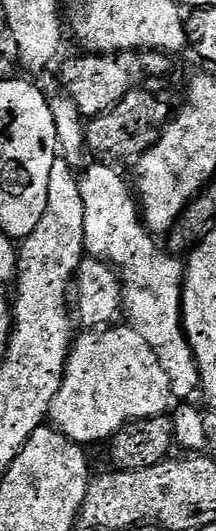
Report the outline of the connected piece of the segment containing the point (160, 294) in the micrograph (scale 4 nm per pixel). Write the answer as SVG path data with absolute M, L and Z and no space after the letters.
M94 163L85 173L79 176L81 199L84 202L84 243L85 254L95 260L105 261L115 266L122 282L123 314L127 324L144 338L144 343L152 347L156 359L160 359L160 367L164 367L164 375L168 375L170 396L174 399L190 399L200 389L198 364L194 353L190 350L190 341L182 329L182 278L184 265L177 256L158 253L154 246L155 238L146 229L141 219L137 202L133 199L115 166L108 163Z

